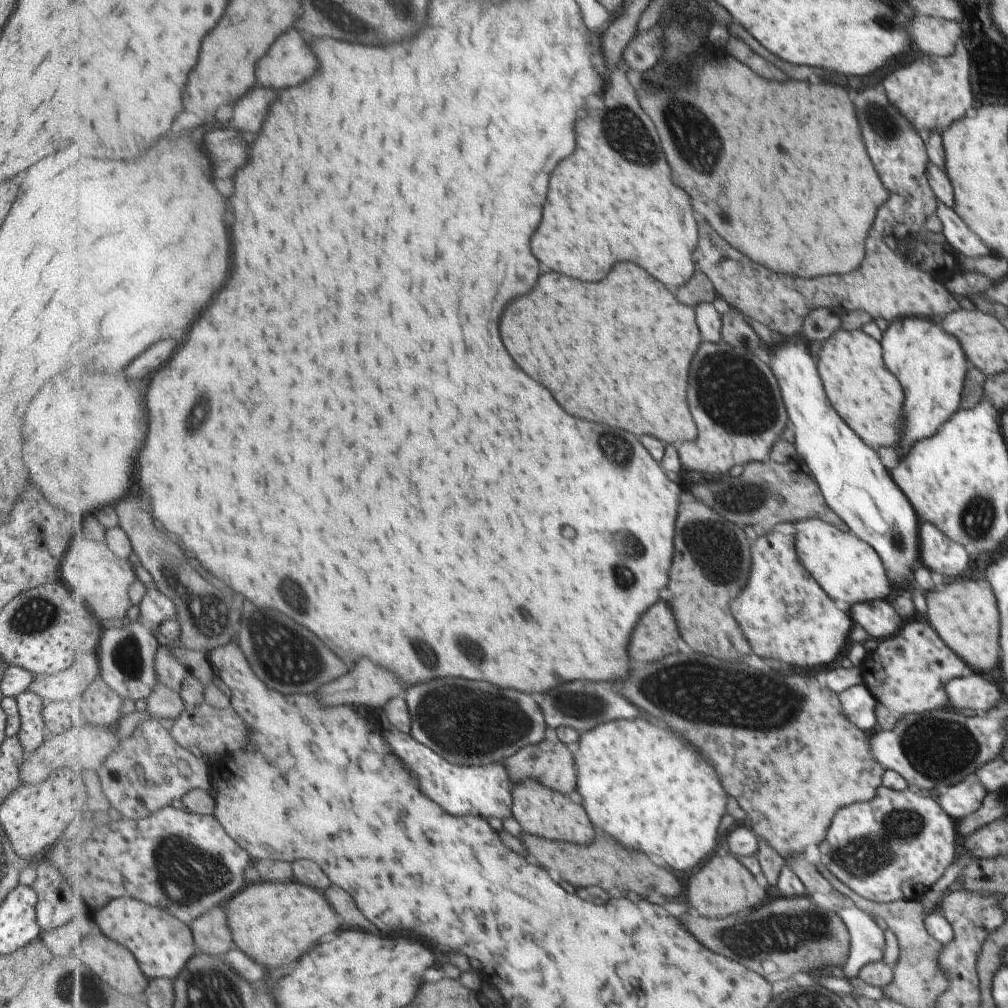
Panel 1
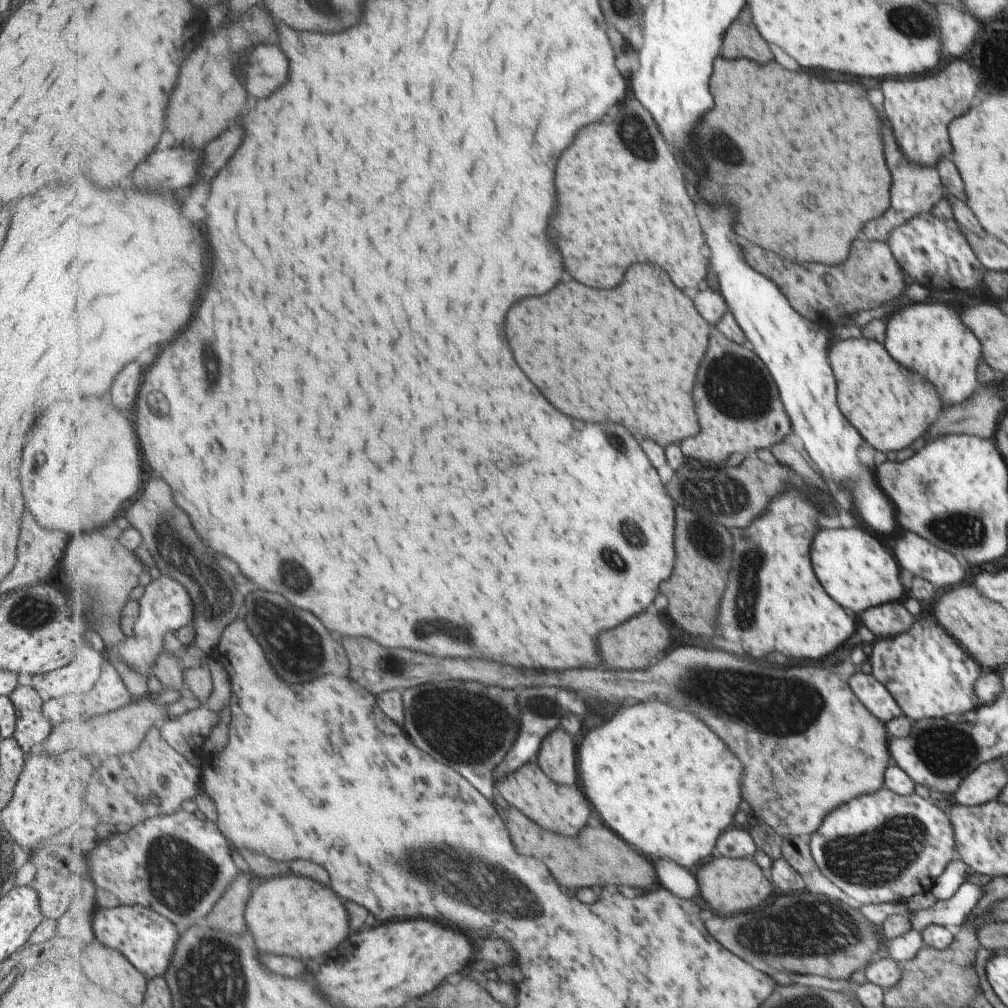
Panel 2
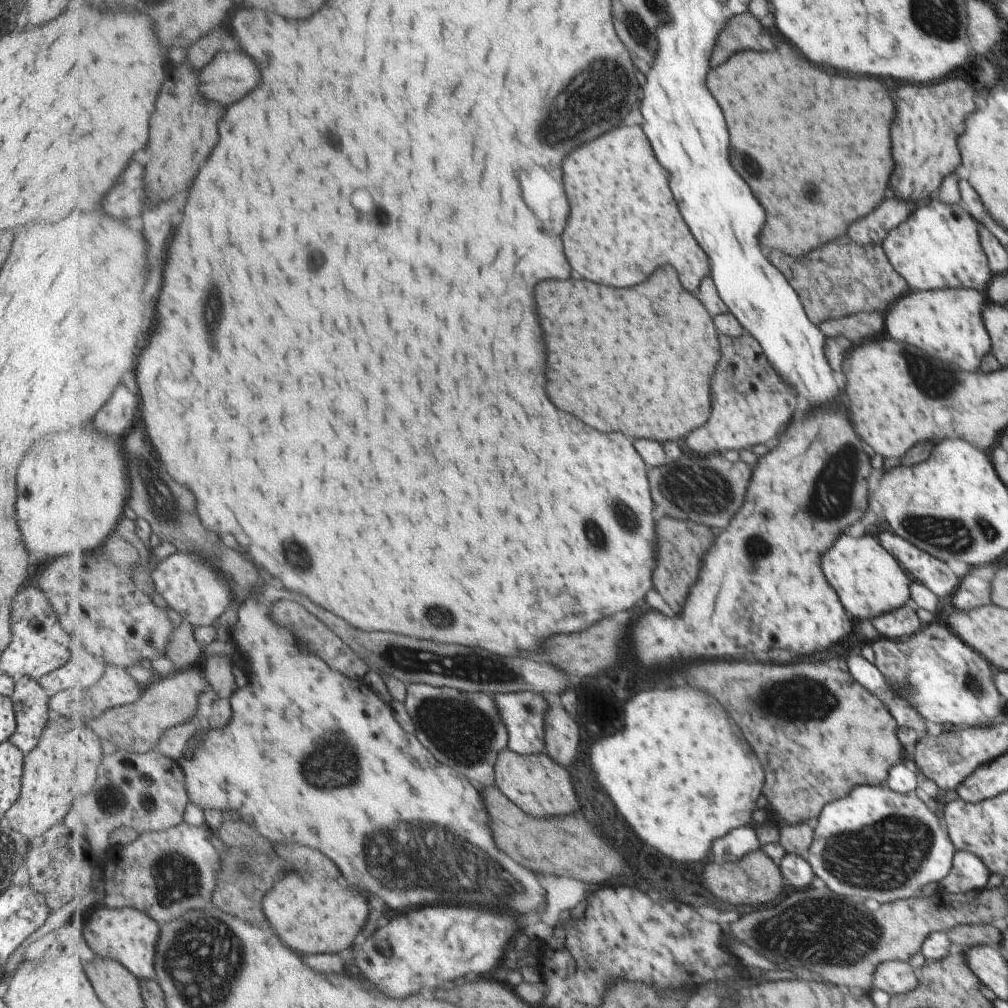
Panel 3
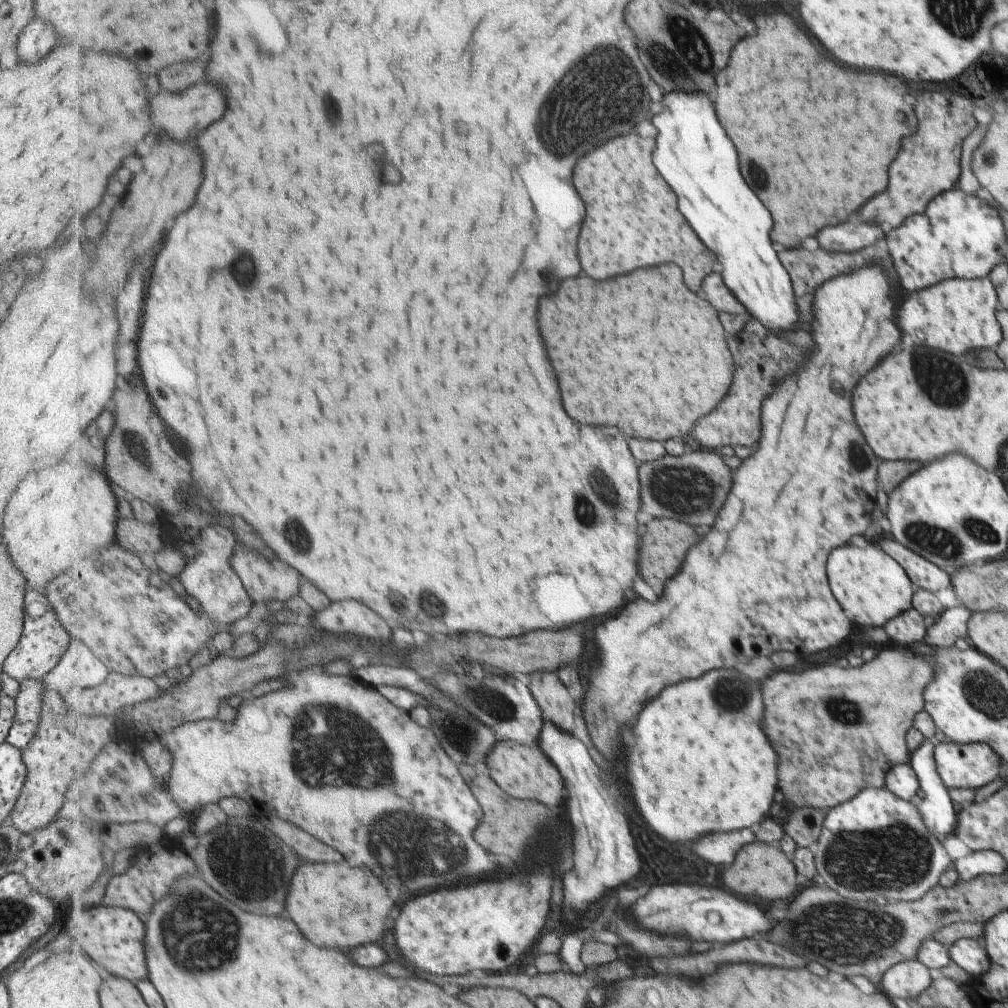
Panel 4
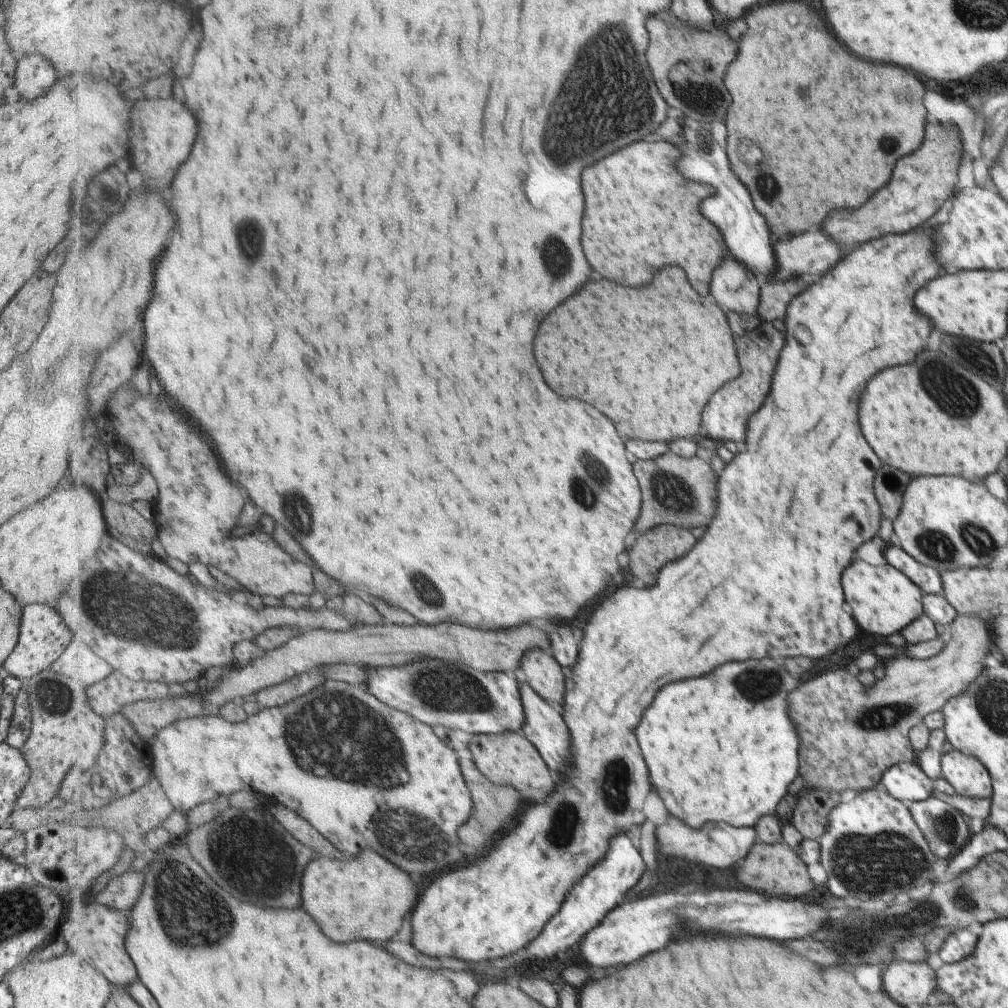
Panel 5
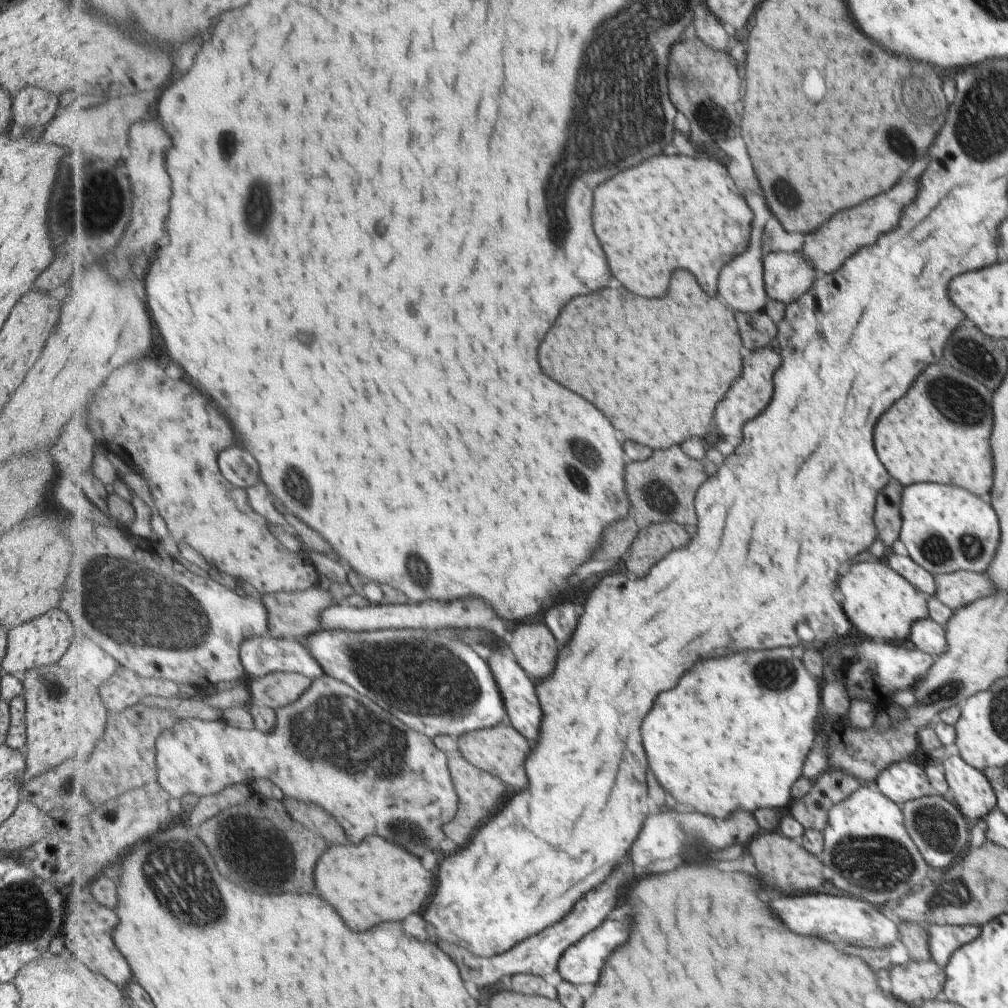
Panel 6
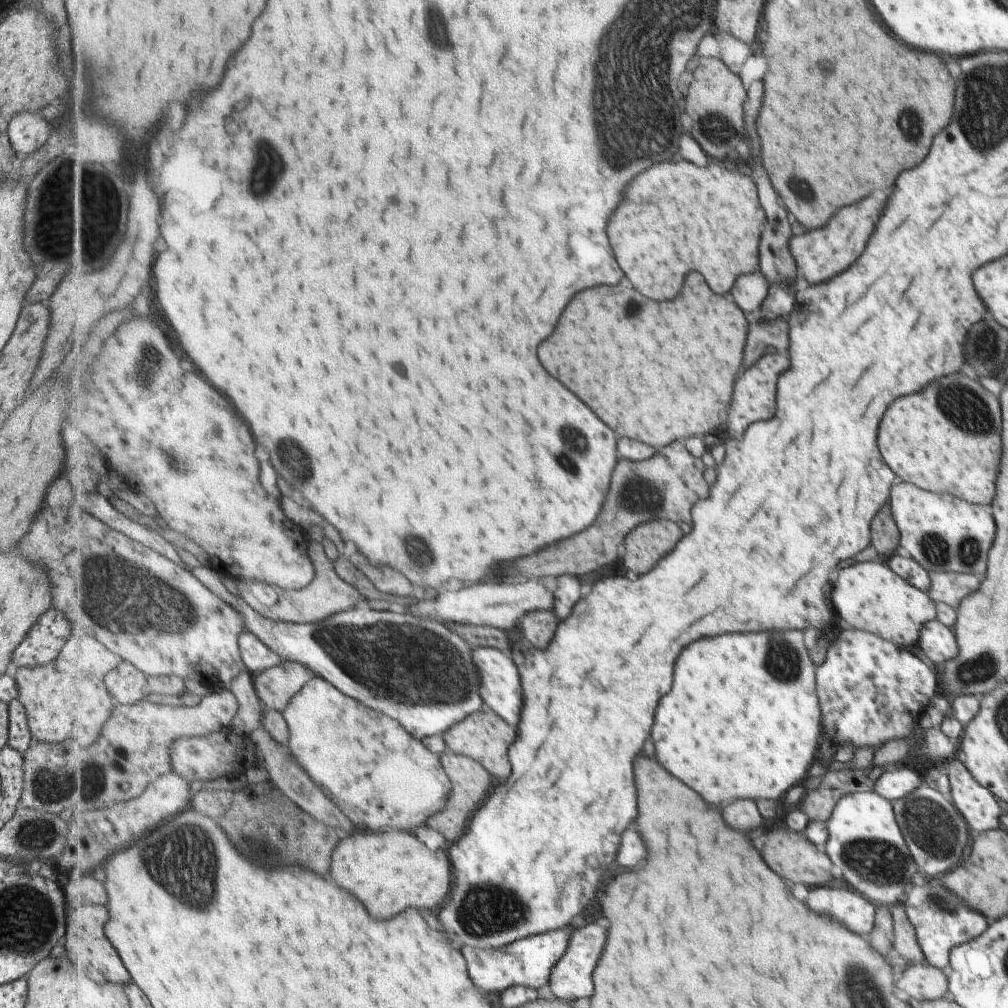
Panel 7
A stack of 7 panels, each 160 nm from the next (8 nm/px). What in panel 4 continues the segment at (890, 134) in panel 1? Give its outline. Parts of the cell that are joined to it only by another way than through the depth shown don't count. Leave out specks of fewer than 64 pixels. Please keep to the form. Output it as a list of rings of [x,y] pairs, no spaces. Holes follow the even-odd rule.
[[[847,222],[847,224],[839,224],[839,226],[827,226],[825,230],[821,230],[821,234],[815,234],[815,240],[819,244],[818,248],[825,252],[854,253],[875,245],[879,236],[885,236],[885,230],[881,234],[875,230],[879,230],[879,228],[873,226],[873,232],[863,234],[863,226],[859,226],[859,224],[855,226],[855,224]]]

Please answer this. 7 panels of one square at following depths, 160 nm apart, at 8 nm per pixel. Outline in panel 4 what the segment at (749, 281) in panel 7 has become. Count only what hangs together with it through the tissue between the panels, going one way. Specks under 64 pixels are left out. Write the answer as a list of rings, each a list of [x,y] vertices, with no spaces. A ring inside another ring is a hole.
[[[713,272],[705,280],[703,290],[707,292],[707,300],[721,314],[742,315],[747,317],[746,308],[738,301],[737,295],[728,287],[721,272]]]

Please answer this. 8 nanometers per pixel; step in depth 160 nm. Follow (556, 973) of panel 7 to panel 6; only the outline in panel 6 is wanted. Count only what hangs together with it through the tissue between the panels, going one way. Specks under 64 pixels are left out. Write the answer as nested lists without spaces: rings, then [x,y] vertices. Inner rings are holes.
[[[609,918],[603,926],[593,930],[593,934],[587,934],[561,957],[558,971],[562,980],[577,986],[597,984],[611,952],[627,942],[629,932],[631,918],[627,918],[625,924]]]

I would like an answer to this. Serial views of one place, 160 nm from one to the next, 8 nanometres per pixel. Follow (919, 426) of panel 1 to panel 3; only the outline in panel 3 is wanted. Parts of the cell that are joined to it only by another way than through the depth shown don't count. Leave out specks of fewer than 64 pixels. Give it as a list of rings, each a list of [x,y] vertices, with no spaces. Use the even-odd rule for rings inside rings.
[[[963,287],[912,292],[897,300],[887,312],[885,334],[895,342],[915,346],[923,352],[935,352],[937,358],[955,362],[959,368],[977,370],[983,355],[992,348],[991,336],[981,318],[985,295]]]

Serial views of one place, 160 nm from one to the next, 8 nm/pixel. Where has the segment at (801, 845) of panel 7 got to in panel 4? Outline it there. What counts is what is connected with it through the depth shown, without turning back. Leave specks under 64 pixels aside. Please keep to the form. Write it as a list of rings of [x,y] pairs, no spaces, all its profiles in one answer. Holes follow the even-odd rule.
[[[757,840],[744,844],[737,851],[735,862],[725,868],[725,884],[739,896],[759,898],[759,900],[785,900],[795,890],[795,867],[791,859],[776,844],[762,843]]]

